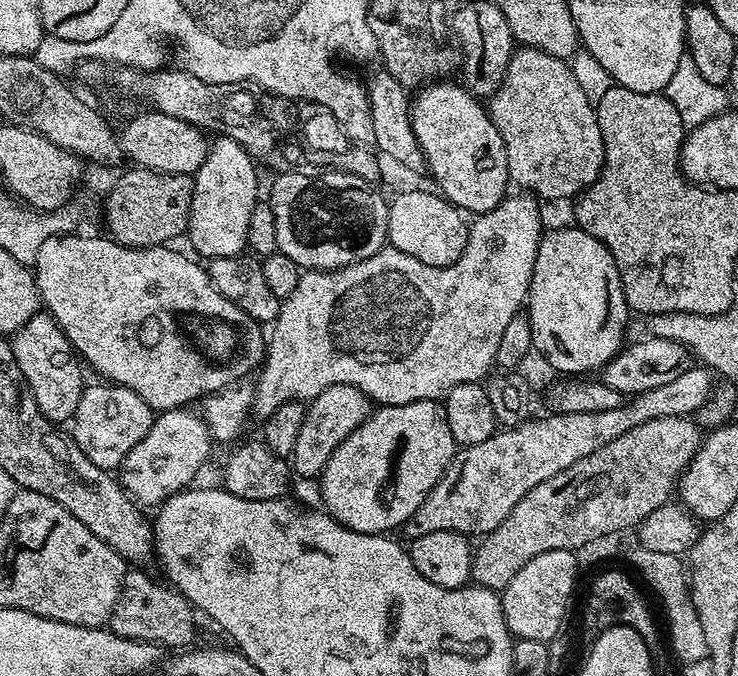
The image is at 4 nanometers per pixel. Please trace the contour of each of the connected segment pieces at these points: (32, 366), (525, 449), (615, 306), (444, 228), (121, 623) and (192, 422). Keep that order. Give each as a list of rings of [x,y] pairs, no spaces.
[[[41,310],[15,332],[11,341],[14,358],[24,375],[24,383],[32,391],[40,413],[53,422],[71,421],[80,395],[84,393],[86,379],[80,373],[81,361],[66,334],[57,326],[56,319]]]
[[[703,366],[685,367],[678,378],[666,382],[666,386],[654,386],[637,396],[625,399],[614,410],[597,412],[558,412],[547,414],[541,420],[529,418],[517,428],[498,430],[486,442],[461,447],[452,459],[452,465],[430,490],[422,506],[400,530],[407,541],[414,541],[422,534],[437,530],[450,530],[467,536],[484,536],[505,520],[506,515],[546,478],[554,478],[566,466],[574,466],[578,458],[602,450],[606,442],[614,442],[626,430],[642,426],[654,418],[667,416],[691,417],[699,413],[713,391],[713,373]]]
[[[577,226],[545,231],[540,238],[532,281],[528,287],[526,315],[532,327],[535,351],[540,351],[560,374],[592,374],[588,372],[595,368],[596,371],[603,370],[625,347],[624,327],[630,317],[618,266],[603,240],[592,237]]]
[[[400,192],[390,200],[387,243],[402,254],[410,254],[410,258],[418,258],[418,262],[426,262],[426,266],[445,268],[462,258],[470,224],[465,213],[432,192]]]
[[[132,568],[125,573],[114,610],[108,619],[109,631],[119,637],[146,641],[157,646],[166,644],[184,648],[191,645],[194,638],[194,612],[191,604],[175,589],[154,582],[142,571],[140,568]]]
[[[186,408],[165,409],[161,411],[153,419],[153,424],[146,437],[142,438],[141,442],[136,443],[131,448],[130,453],[123,459],[118,469],[118,479],[125,488],[125,491],[143,507],[157,507],[164,503],[168,497],[189,487],[195,481],[193,479],[201,470],[210,454],[212,439],[208,433],[207,425],[197,413],[194,415],[188,411],[190,410]]]

